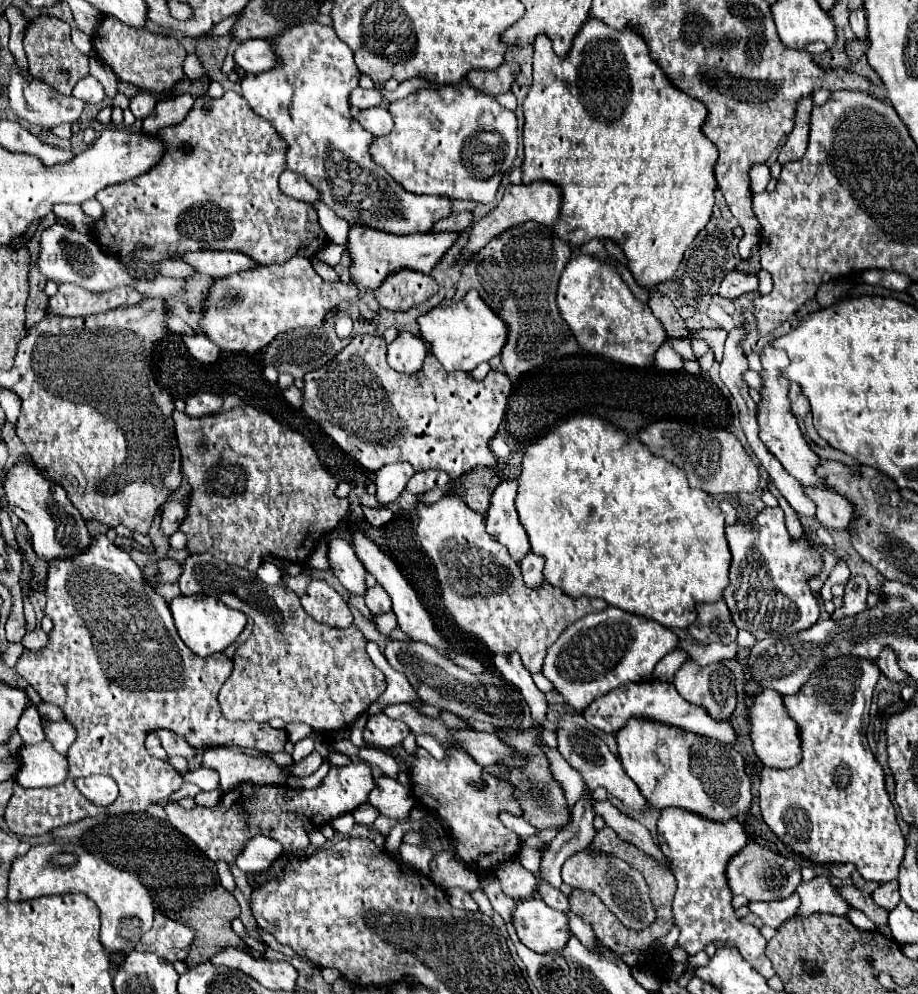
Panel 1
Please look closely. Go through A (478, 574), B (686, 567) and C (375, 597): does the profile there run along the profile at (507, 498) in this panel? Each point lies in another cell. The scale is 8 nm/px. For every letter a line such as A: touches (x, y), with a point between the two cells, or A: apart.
A: touches (498, 541)
B: touches (518, 514)
C: apart

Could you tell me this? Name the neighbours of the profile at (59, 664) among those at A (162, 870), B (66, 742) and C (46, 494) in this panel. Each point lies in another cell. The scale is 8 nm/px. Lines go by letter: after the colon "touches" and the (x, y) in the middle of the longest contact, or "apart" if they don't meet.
A: touches (96, 817)
B: touches (76, 734)
C: touches (73, 553)

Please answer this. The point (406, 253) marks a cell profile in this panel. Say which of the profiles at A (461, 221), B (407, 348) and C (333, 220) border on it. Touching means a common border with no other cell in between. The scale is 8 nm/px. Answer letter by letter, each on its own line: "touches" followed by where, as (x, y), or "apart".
A: touches (447, 230)
B: apart
C: touches (346, 236)

